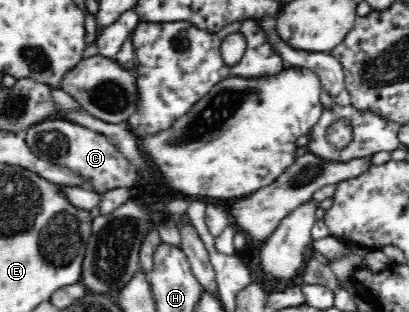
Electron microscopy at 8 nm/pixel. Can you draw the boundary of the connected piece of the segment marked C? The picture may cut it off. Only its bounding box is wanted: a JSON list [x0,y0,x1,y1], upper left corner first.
[26,119,137,195]

